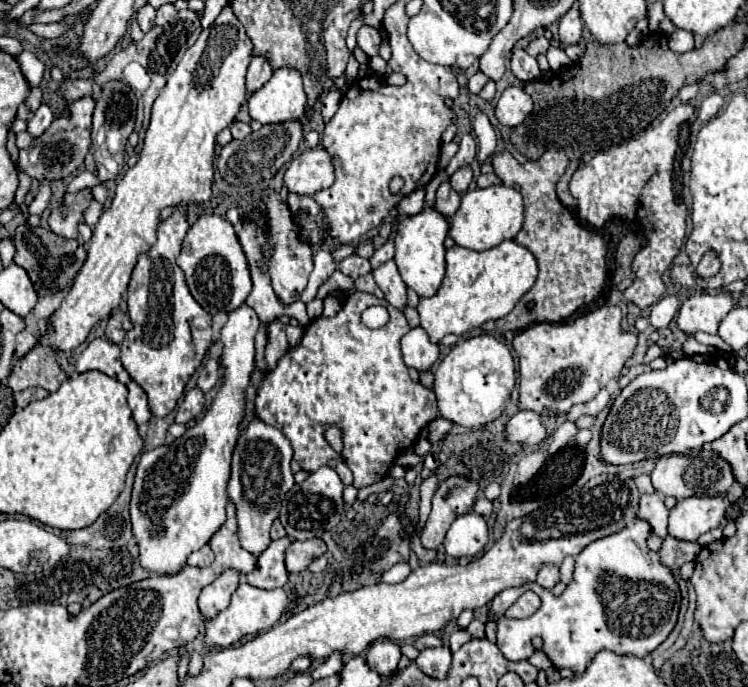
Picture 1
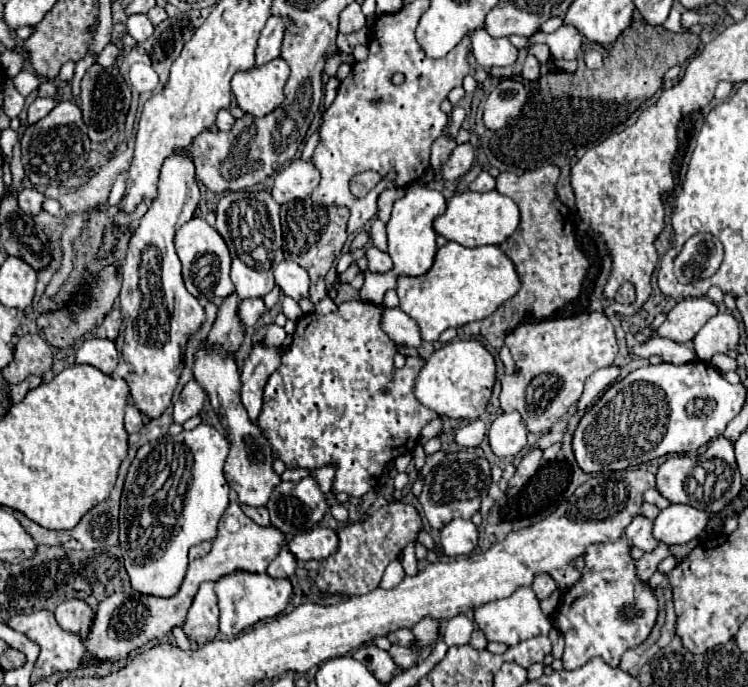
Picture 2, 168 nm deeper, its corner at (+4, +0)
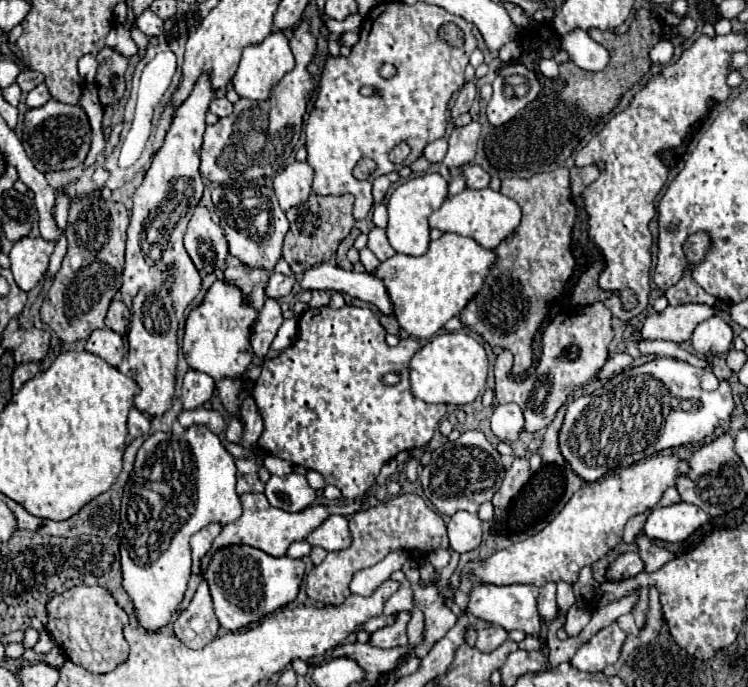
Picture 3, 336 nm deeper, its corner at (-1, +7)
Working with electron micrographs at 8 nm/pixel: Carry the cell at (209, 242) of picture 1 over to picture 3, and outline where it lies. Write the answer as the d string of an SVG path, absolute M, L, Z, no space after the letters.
M198 206L188 222L184 248L202 278L210 272L218 276L222 274L228 256L228 242L224 230L210 218L210 212L204 206Z

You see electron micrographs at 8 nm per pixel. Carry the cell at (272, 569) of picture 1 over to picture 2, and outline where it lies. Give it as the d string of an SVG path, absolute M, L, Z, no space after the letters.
M283 547L279 557L267 567L267 573L271 577L291 577L295 573L295 565L297 565L295 555L291 555L291 551L287 547Z

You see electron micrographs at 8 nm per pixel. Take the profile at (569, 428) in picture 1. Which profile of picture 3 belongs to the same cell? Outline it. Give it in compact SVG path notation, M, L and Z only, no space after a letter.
M516 458L514 464L512 464L512 468L506 472L500 490L498 490L498 492L494 494L494 498L492 498L494 507L507 509L514 496L516 496L522 489L522 486L528 482L528 478L530 478L528 458Z

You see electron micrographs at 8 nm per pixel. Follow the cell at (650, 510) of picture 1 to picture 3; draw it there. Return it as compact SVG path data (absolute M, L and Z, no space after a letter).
M644 532L636 536L634 544L638 546L638 552L646 564L646 572L656 572L660 570L668 560L674 558L674 554L662 546L656 546L652 538L648 538Z

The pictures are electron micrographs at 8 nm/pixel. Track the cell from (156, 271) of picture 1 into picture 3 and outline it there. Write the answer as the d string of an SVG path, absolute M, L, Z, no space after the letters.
M200 76L196 88L188 96L188 100L176 110L176 116L166 132L166 140L162 148L156 152L150 170L142 186L134 194L134 208L128 226L128 242L126 242L126 264L124 264L124 280L120 286L122 302L132 308L130 328L128 328L128 356L118 366L118 370L126 376L132 376L140 386L140 392L134 398L134 406L146 416L162 416L172 408L174 384L176 384L176 364L178 364L178 322L184 316L186 308L200 292L200 274L196 272L184 244L184 228L202 198L202 176L200 176L200 148L204 134L204 116L208 106L216 94L210 88L208 76Z

